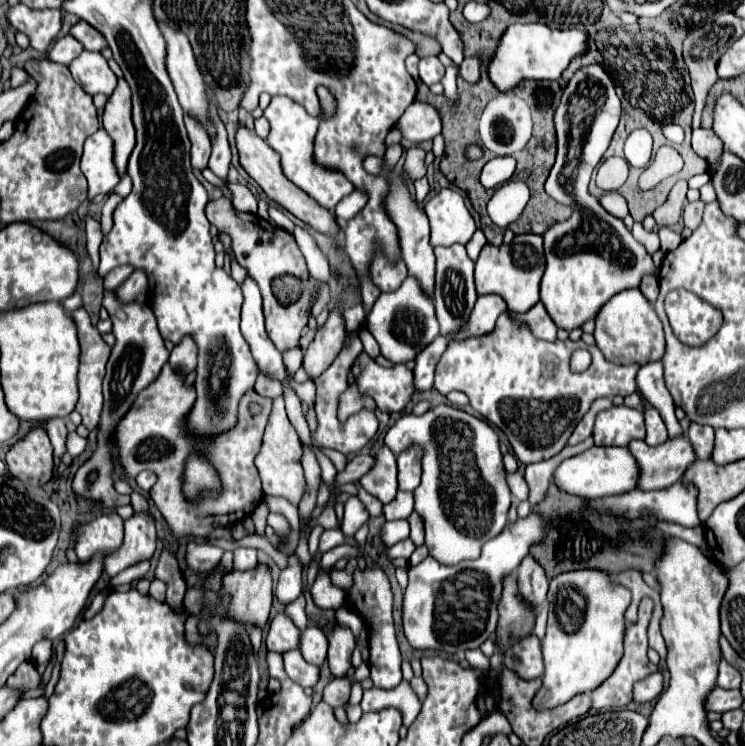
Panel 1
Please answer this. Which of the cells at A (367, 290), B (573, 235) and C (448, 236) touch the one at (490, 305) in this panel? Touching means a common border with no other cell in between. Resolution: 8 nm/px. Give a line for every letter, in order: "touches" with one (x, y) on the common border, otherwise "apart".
A: apart
B: apart
C: apart

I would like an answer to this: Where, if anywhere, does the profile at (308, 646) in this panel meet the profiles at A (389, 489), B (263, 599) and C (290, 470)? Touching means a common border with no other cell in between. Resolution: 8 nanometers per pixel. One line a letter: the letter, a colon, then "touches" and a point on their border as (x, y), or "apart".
A: apart
B: apart
C: apart

